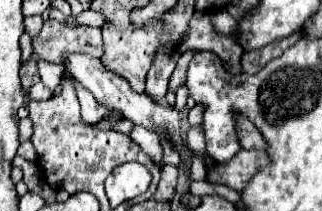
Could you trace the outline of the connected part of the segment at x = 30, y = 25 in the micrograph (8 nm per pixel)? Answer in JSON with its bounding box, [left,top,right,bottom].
[25,16,43,38]

